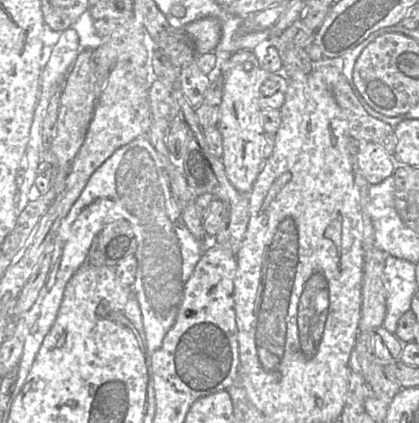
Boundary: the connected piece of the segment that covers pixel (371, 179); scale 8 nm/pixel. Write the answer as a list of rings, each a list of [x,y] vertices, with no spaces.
[[[369,141],[358,142],[358,169],[370,185],[379,184],[393,175],[398,166],[393,155],[381,146]]]

